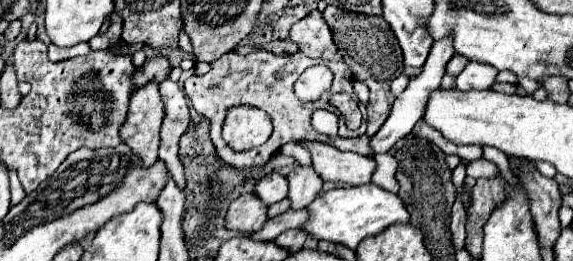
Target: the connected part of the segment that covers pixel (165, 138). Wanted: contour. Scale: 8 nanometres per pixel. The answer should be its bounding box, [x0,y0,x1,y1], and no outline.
[159,78,189,190]

